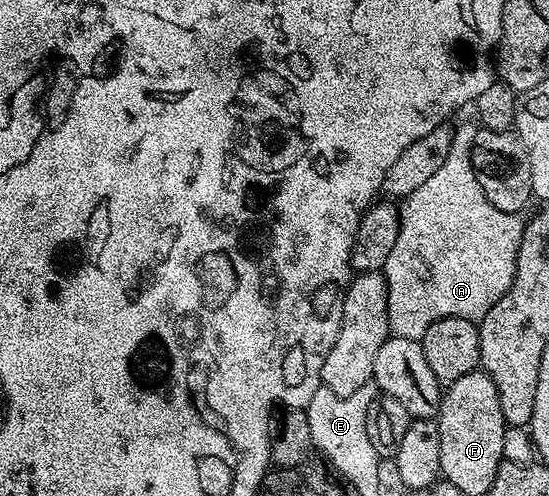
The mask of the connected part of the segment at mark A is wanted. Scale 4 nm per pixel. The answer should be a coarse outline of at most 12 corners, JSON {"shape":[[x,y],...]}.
{"shape":[[476,124],[404,198],[383,266],[389,332],[480,323],[525,221],[491,207]]}

